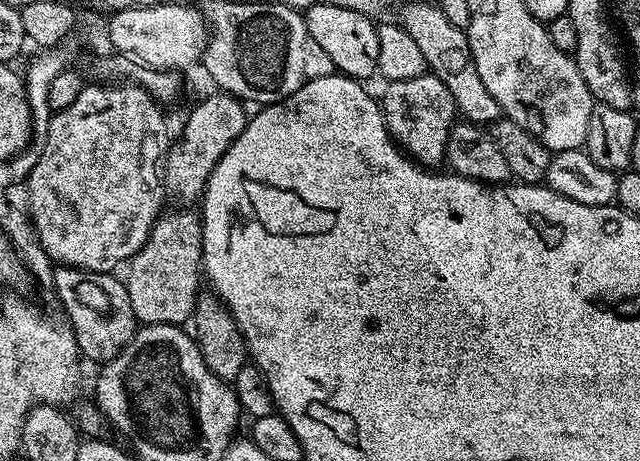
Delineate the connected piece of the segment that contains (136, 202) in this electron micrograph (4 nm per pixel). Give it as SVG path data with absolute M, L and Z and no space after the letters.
M84 85L81 96L69 108L51 115L39 159L27 177L27 191L35 238L52 263L93 272L114 271L114 266L122 267L143 247L164 209L161 167L173 138L167 135L164 107L143 86L130 85Z

